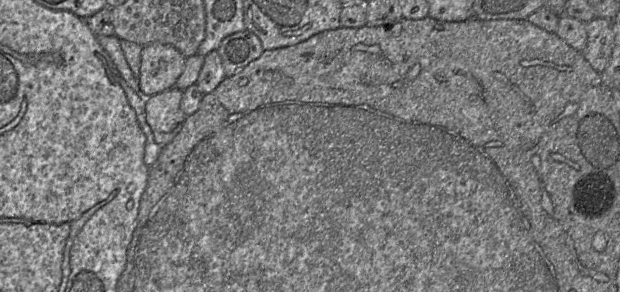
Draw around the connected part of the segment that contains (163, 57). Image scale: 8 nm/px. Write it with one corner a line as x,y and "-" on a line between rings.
143,45
139,73
140,91
153,96
174,87
185,65
186,57
171,45

